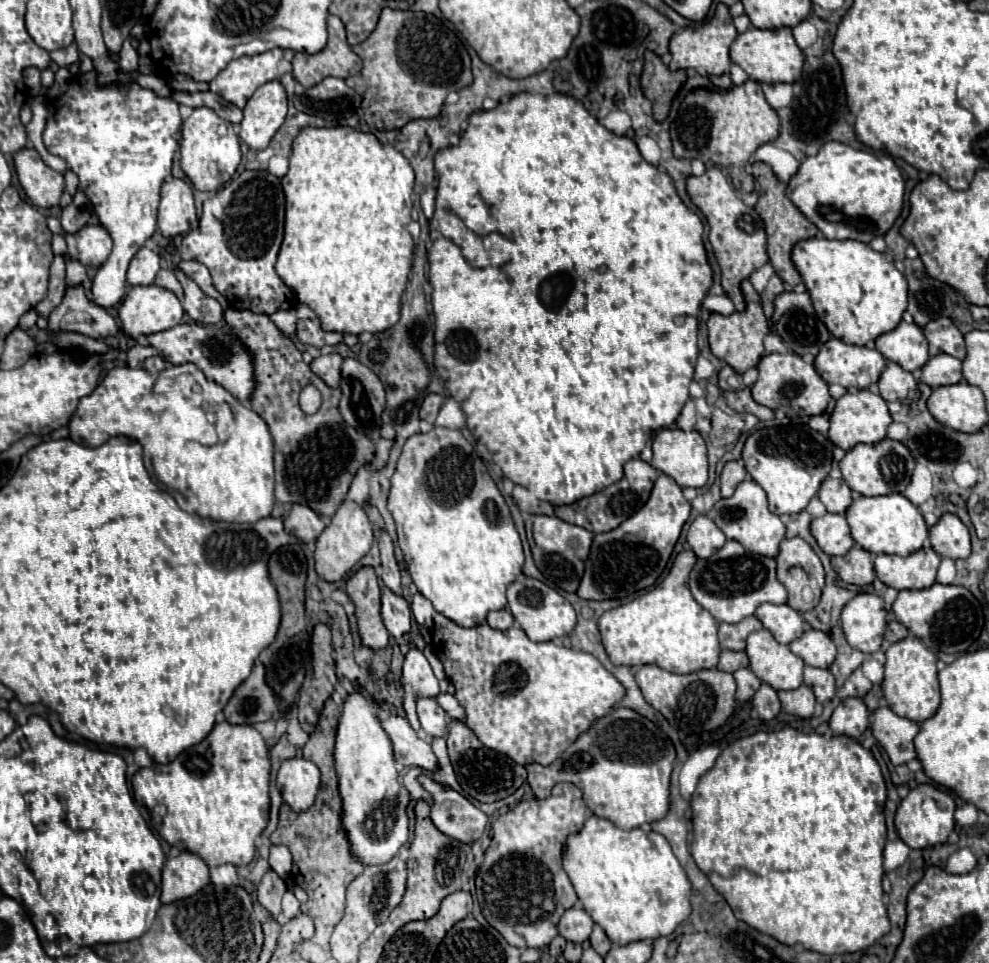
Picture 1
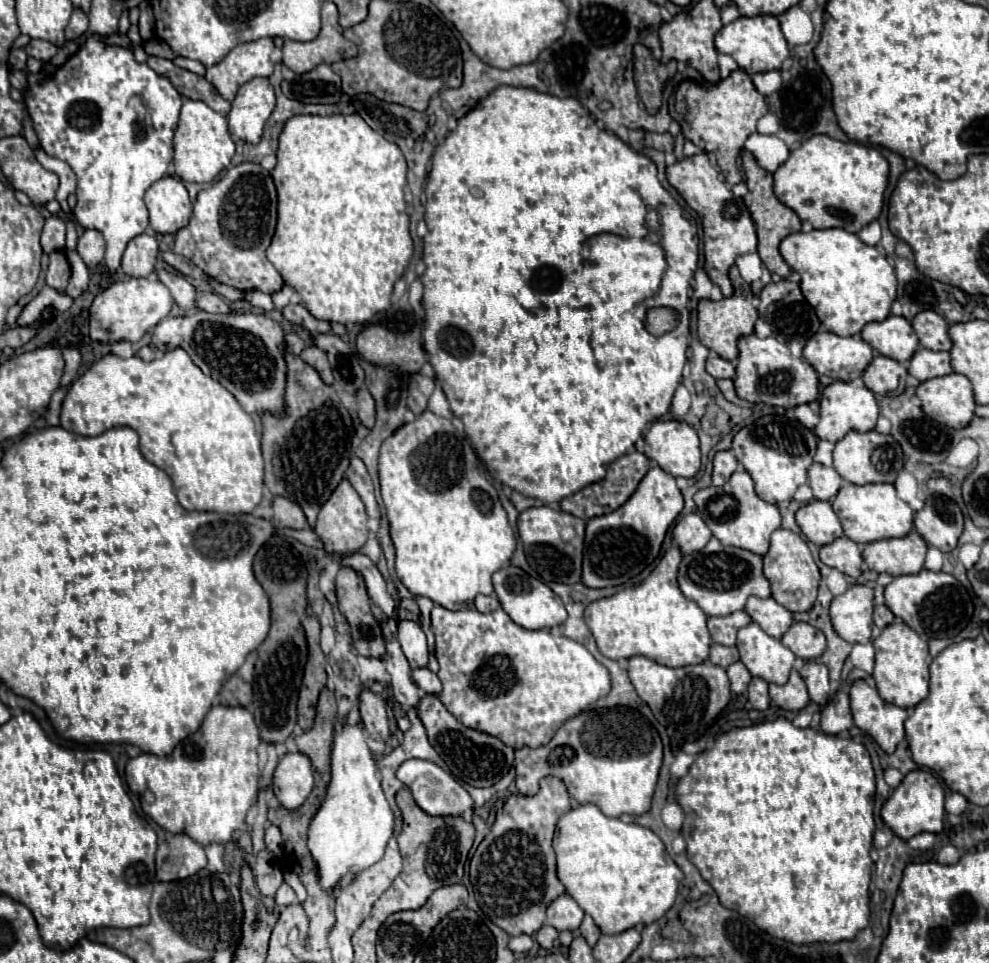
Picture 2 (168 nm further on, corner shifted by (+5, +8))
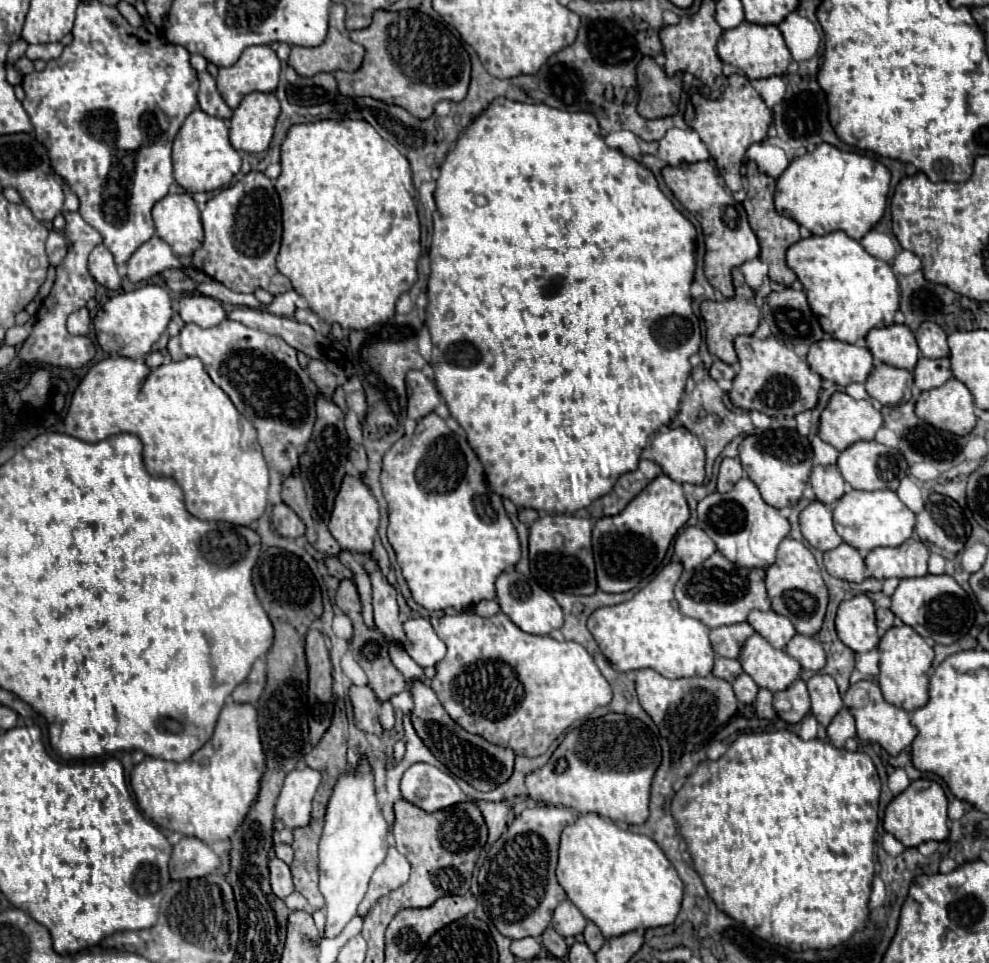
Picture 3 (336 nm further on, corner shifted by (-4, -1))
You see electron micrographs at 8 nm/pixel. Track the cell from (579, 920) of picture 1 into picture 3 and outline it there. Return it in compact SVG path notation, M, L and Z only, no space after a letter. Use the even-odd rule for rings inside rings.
M562 901L552 917L552 927L554 931L558 931L562 937L568 935L578 935L584 931L586 927L586 917L580 913L580 909L570 903L570 901Z

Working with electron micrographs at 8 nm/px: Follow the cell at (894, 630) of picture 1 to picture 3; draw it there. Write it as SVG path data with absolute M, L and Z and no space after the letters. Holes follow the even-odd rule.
M878 609L876 611L876 625L882 633L888 631L890 627L894 627L894 613L890 609Z

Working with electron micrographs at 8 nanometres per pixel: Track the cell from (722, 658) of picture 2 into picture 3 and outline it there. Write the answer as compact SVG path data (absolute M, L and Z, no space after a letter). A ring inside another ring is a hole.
M718 655L716 661L714 661L714 671L712 673L732 683L742 673L742 665L740 665L738 659L726 659L726 657Z

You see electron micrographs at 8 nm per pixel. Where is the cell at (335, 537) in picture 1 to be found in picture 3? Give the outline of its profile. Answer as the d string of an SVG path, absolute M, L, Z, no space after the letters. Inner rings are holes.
M346 475L346 479L342 481L342 487L336 495L334 511L332 511L332 517L330 517L330 523L328 523L328 531L340 543L342 549L346 549L350 553L366 555L374 547L378 523L380 523L380 511L378 511L378 503L376 503L374 495L370 493L370 489L364 485L362 479Z

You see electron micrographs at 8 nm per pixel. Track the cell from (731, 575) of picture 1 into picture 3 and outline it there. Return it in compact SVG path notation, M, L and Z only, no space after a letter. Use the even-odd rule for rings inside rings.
M714 553L702 565L692 571L684 571L680 581L676 583L676 599L680 603L680 611L688 617L700 619L710 629L722 625L736 625L746 621L752 609L770 611L770 599L764 587L764 569L748 569L728 561L722 553Z

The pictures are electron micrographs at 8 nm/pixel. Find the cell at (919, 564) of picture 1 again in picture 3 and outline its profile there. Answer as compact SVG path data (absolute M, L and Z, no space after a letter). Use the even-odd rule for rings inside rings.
M908 539L900 547L878 547L866 555L868 573L884 581L890 577L924 577L930 551L920 539Z

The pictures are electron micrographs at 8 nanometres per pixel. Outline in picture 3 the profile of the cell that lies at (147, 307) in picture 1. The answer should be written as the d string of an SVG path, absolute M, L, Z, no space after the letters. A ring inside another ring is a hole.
M144 285L140 289L120 293L112 299L108 299L96 319L94 319L94 331L98 345L106 353L114 353L128 359L142 359L150 353L152 345L160 339L160 335L166 331L170 319L172 319L172 305L170 295L160 285Z

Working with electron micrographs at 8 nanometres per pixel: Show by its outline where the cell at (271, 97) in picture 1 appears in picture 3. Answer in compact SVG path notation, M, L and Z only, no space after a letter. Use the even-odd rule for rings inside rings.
M250 93L230 119L230 143L236 151L262 153L270 147L280 103L274 93Z

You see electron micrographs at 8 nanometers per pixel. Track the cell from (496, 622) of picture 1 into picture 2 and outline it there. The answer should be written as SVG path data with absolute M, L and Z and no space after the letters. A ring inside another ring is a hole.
M479 594L479 596L475 598L475 608L477 608L479 612L493 612L493 610L499 608L499 600L497 600L495 594L491 594L491 596Z

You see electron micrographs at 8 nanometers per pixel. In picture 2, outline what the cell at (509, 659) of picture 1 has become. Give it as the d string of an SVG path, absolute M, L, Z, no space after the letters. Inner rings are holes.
M437 604L431 610L431 630L435 634L435 656L439 660L437 676L443 684L439 700L467 728L495 736L515 750L547 744L567 718L577 716L611 690L609 672L583 644L547 630L525 630L515 624L503 608L481 614L475 608L447 610Z

